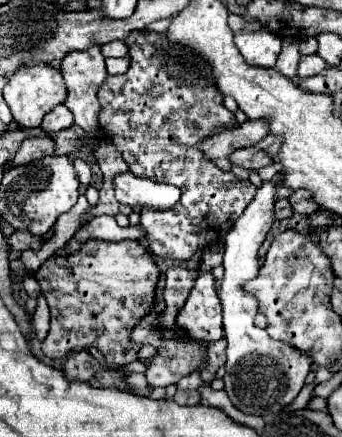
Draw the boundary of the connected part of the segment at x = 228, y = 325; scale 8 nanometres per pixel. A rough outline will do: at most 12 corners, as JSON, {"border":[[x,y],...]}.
{"border":[[265,181],[227,233],[219,285],[225,391],[251,415],[281,411],[309,355],[255,325],[259,247],[275,221]]}

